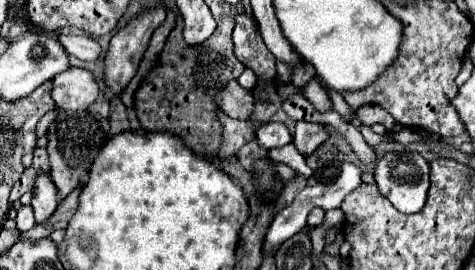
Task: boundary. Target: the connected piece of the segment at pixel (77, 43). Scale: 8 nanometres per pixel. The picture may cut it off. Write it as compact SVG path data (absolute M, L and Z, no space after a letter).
M60 35L60 43L66 47L66 51L80 61L96 61L102 53L100 45L90 37L78 37L78 35Z

